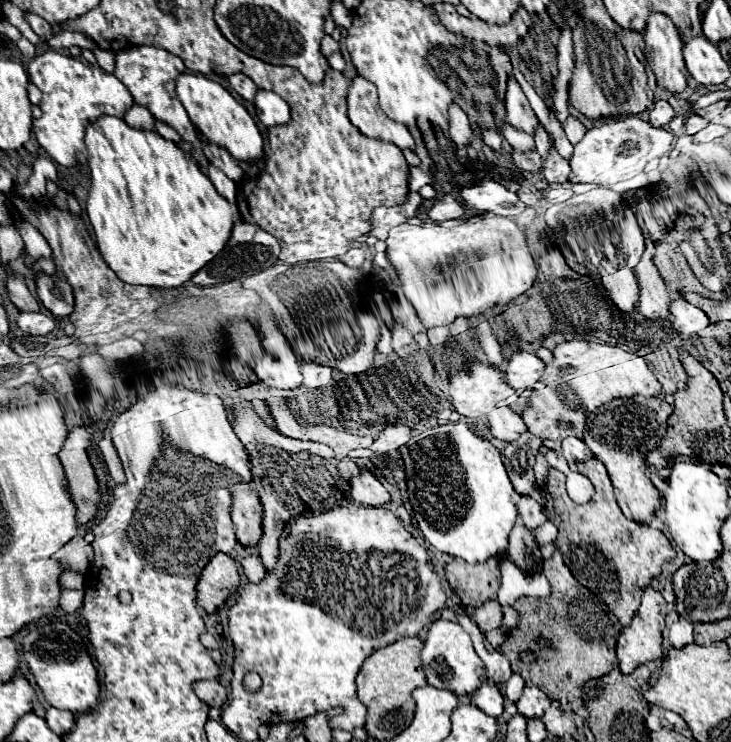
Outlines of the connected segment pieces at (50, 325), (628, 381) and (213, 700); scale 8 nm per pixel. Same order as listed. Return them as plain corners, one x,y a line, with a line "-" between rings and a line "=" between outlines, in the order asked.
21,313
17,325
29,335
49,335
55,329
55,321
43,313
=
565,341
553,349
553,357
553,363
547,365
539,385
535,385
529,397
529,407
523,413
527,429
543,441
561,441
569,435
581,439
587,415
611,399
661,395
661,383
647,367
645,359
619,347
589,341
=
197,681
195,683
195,695
203,701
203,703
207,703
209,707
217,707
217,709
221,709
223,705
225,705
225,701
227,701
227,693
225,693
225,687
219,683
219,681

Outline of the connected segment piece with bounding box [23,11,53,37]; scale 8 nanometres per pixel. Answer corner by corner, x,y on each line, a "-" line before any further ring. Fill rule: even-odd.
25,11
23,17
25,17
25,21
31,25
31,29
33,29
37,35
41,35
41,37
51,37
51,35
53,35
51,25
49,25
43,17
37,17
35,13
29,13
29,11

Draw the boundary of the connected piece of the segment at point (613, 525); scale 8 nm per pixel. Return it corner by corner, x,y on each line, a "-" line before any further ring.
593,457
587,463
581,463
579,473
583,473
593,483
593,499
585,505
573,503
565,491
565,475
561,471
551,469
549,479
545,483
545,515
559,529
555,545
563,553
565,565
571,569
573,577
597,597
601,597
607,607
615,613
621,625
629,625
629,621
639,609
639,599
645,587
649,587
649,583
661,575
661,569
664,574
674,574
688,559
671,537
667,539
661,531
657,531
662,530
662,525
653,529
652,521
650,524
641,525
621,513
613,495
613,485
601,461

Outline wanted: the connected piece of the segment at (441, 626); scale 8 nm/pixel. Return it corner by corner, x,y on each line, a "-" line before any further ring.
437,619
431,623
425,647
421,651
421,661
423,661
423,671
427,675
427,683
437,689
449,689
457,693
457,697
475,693
487,679
485,665
475,653
469,633
459,623
451,623
445,619

